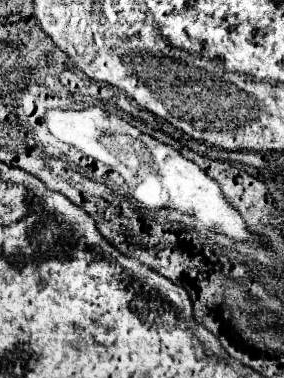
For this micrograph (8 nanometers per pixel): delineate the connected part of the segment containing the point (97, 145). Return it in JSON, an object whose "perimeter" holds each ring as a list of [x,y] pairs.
{"perimeter":[[[98,106],[76,112],[54,110],[46,112],[46,126],[54,136],[58,136],[58,140],[74,144],[86,156],[92,156],[94,160],[100,160],[118,170],[126,184],[136,192],[136,198],[144,208],[158,210],[170,206],[184,214],[196,216],[204,226],[230,238],[254,242],[254,236],[248,232],[242,216],[228,204],[228,200],[224,200],[220,186],[212,182],[206,172],[202,172],[192,160],[180,156],[180,152],[176,152],[172,146],[166,146],[148,134],[140,134],[134,126],[116,114],[108,114]]]}

